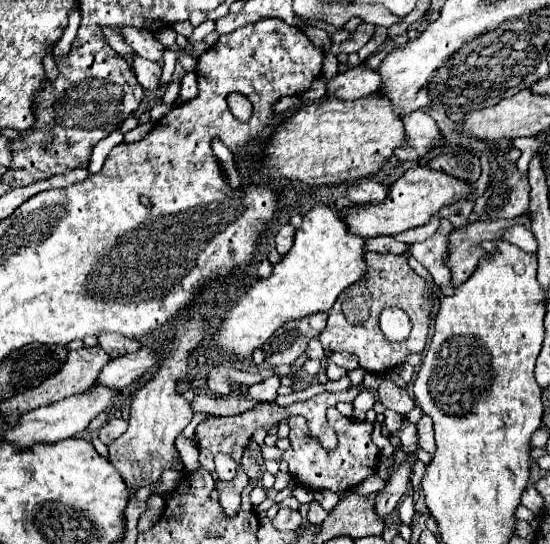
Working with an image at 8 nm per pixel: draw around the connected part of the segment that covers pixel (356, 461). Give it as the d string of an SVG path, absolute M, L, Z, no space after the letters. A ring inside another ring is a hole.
M336 407L328 409L328 423L330 427L336 431L338 437L338 445L332 451L326 451L322 447L322 443L318 443L318 439L312 439L308 435L308 427L304 417L290 417L288 425L290 425L290 443L292 447L288 451L284 451L284 461L288 463L290 475L300 481L302 485L306 485L308 489L330 489L334 493L344 493L352 487L356 487L358 483L362 483L362 479L370 477L376 473L376 465L380 459L380 449L372 443L370 435L374 425L372 423L358 423L350 417L344 417Z

